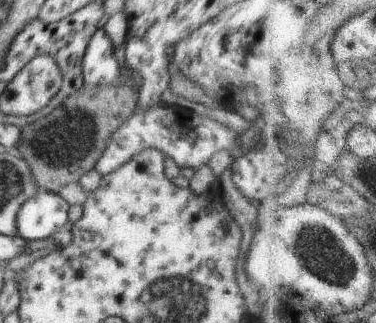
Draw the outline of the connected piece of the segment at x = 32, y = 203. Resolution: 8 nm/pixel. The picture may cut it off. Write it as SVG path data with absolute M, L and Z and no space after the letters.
M41 191L27 199L16 215L18 235L26 240L45 239L62 230L70 205L55 191Z

